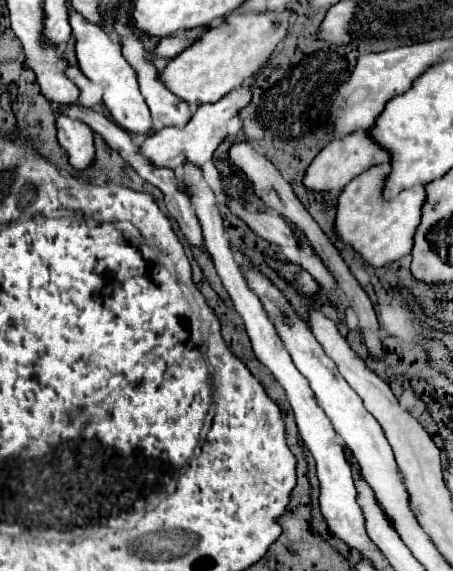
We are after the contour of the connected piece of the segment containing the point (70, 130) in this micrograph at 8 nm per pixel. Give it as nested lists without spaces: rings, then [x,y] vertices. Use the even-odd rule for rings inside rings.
[[[56,113],[56,127],[58,127],[58,143],[68,155],[68,163],[76,171],[86,171],[96,157],[94,143],[92,143],[92,129],[82,121],[68,119]]]

